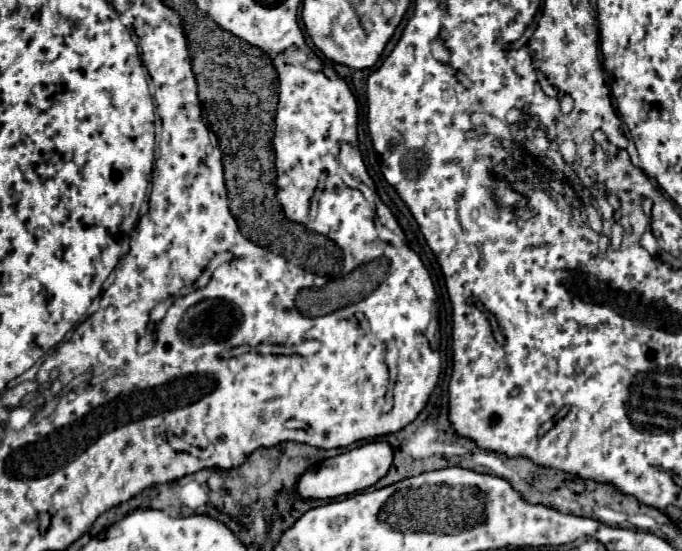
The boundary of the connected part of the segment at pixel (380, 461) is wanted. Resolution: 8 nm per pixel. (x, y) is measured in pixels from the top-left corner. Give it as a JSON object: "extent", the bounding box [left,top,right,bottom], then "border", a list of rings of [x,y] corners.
{"extent":[296,443,392,499],"border":[[[366,443],[342,455],[330,457],[320,467],[308,469],[296,483],[298,499],[336,499],[342,495],[352,495],[356,491],[364,491],[374,485],[392,465],[392,447],[388,443]]]}

